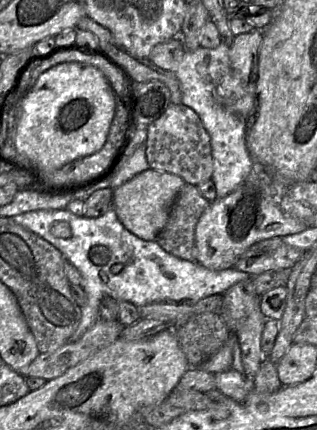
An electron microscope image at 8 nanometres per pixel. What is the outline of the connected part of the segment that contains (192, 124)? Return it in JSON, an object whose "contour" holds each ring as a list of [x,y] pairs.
{"contour":[[[170,104],[166,111],[146,127],[146,158],[150,168],[180,176],[186,183],[198,185],[211,179],[214,162],[211,141],[199,115],[190,107],[180,104]]]}

